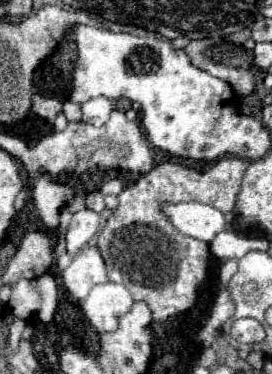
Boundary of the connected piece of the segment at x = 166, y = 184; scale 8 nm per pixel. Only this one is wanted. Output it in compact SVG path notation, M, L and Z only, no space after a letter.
M224 157L208 171L200 173L178 163L158 163L150 173L140 175L134 185L126 187L118 195L120 205L116 211L104 209L98 213L100 227L84 247L98 249L106 267L106 279L110 283L124 285L132 293L134 303L144 301L150 307L154 321L170 325L172 317L194 307L198 287L206 277L210 249L208 243L200 243L194 237L178 233L178 229L174 229L174 225L166 221L162 205L178 201L198 201L216 206L226 215L230 214L242 187L246 165L248 161L242 161L238 157Z

